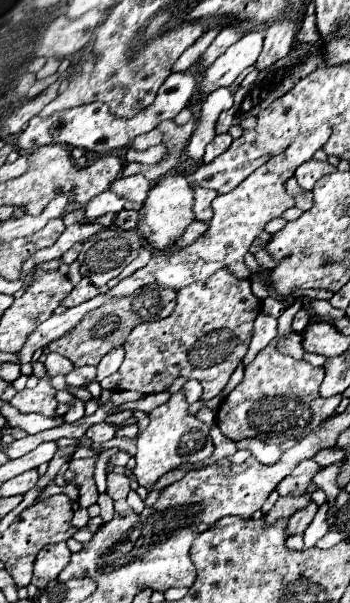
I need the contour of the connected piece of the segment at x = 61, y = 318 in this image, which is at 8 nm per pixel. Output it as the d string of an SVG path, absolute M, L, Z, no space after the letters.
M320 127L318 131L314 131L312 135L300 137L296 139L296 143L292 143L288 149L284 149L280 155L272 157L264 167L256 169L252 175L248 175L248 179L244 179L244 183L240 183L240 187L236 187L236 191L230 191L226 195L218 195L212 201L212 209L214 209L214 217L208 223L208 231L190 247L176 251L176 253L160 253L156 257L150 259L150 263L146 267L142 267L140 271L136 271L134 275L126 277L124 281L120 281L116 287L108 289L106 293L96 295L94 299L76 305L74 309L68 309L62 315L52 315L48 321L44 321L28 339L28 345L22 347L22 351L18 353L22 363L30 363L32 355L36 349L44 349L48 347L54 339L60 339L60 335L66 335L68 331L72 331L86 313L98 309L100 305L108 303L112 297L128 297L132 295L136 289L156 283L160 287L170 287L170 289L180 289L186 287L194 281L204 281L208 279L212 273L226 269L232 275L240 277L240 279L248 279L250 277L250 269L244 265L244 255L248 253L252 241L264 231L264 225L270 219L280 217L286 209L290 209L292 197L284 191L284 183L286 179L290 179L296 171L296 167L300 167L302 163L306 163L308 159L314 157L314 153L328 141L328 135L332 133L330 127Z

